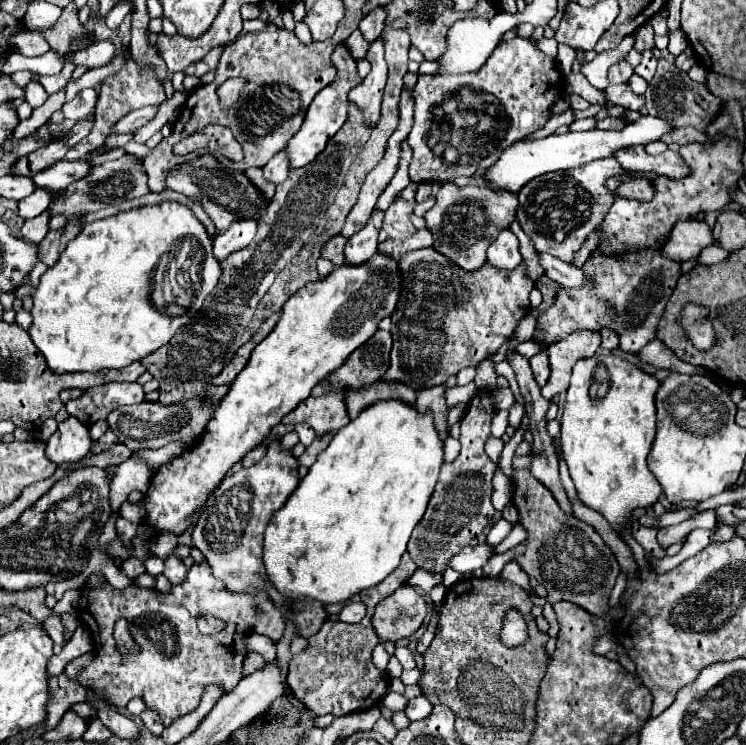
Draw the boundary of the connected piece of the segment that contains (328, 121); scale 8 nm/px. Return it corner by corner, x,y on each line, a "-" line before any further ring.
340,43
340,45
336,47
336,51
334,51
332,61
334,61
334,65
336,65
336,69
338,69
336,79
334,79
330,85
326,85
326,87
314,97
314,101
312,101
310,107
308,107
308,113
306,113
306,119
304,119
300,131
292,137
292,141
290,141
288,147
286,147
292,167
304,167
304,165
308,165
308,163
318,155
318,151
322,151
322,149
326,147
326,141
328,141
328,139
344,125
344,121
346,121
348,105
350,105
350,101
348,101
348,91
360,83
360,77
356,75
356,59
352,57
350,49
348,49
344,43

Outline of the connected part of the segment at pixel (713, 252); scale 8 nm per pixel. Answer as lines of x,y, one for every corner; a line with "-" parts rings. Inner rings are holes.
711,245
704,248
698,256
698,265
712,265
719,263
729,256
722,247

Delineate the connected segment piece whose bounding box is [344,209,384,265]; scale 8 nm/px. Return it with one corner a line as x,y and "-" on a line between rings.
374,211
372,217
368,219
368,223
358,231
354,233
348,243
346,243
346,263
352,263
352,265
360,265
364,261
368,261
374,253
376,253
376,247
378,247
378,233
382,229
382,221
384,221
384,211

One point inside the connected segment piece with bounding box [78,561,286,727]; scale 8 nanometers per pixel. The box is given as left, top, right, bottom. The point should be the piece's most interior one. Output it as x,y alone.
177,663

